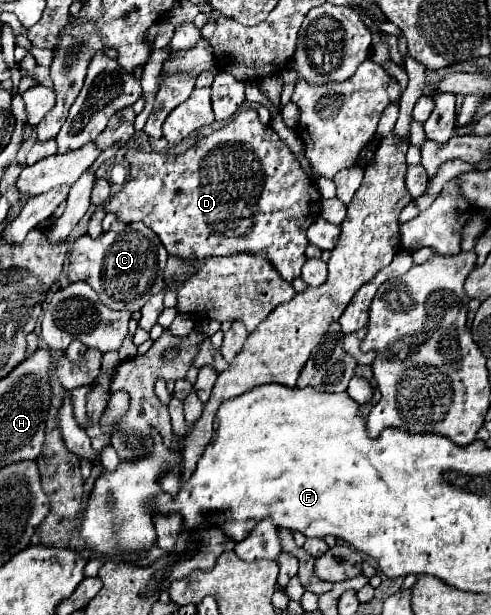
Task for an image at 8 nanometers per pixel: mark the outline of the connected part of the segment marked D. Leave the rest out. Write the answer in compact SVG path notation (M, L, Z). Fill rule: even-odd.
M256 109L238 111L222 129L200 139L182 155L144 153L128 147L124 161L130 165L128 181L122 191L108 199L104 209L116 213L122 223L142 221L160 237L170 255L204 259L206 255L256 251L266 255L286 281L300 277L300 267L306 261L306 229L318 219L322 197L314 179L300 169L292 151L278 139L272 127L258 121Z

